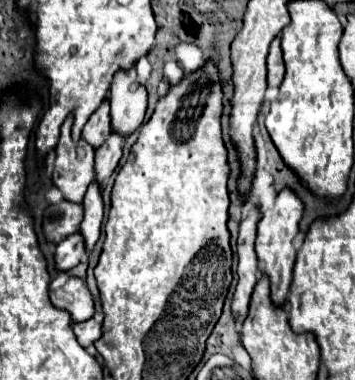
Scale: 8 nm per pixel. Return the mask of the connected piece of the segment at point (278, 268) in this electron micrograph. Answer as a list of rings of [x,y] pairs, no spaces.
[[[283,187],[275,195],[273,207],[265,209],[259,223],[257,223],[257,257],[259,257],[259,269],[269,275],[271,279],[271,297],[277,305],[283,305],[287,301],[289,285],[291,285],[291,271],[295,265],[297,249],[293,245],[295,235],[299,233],[299,221],[303,217],[303,201],[291,187]]]

